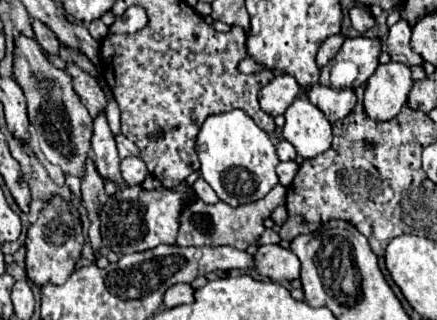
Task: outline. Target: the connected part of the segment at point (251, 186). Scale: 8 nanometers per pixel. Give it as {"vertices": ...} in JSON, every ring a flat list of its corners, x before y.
{"vertices":[[242,110,208,116,196,140,196,152,202,164,202,178,216,190,220,200,230,206,258,202,280,182,276,174,280,160,274,144,270,142,268,134,260,130,256,122]]}

